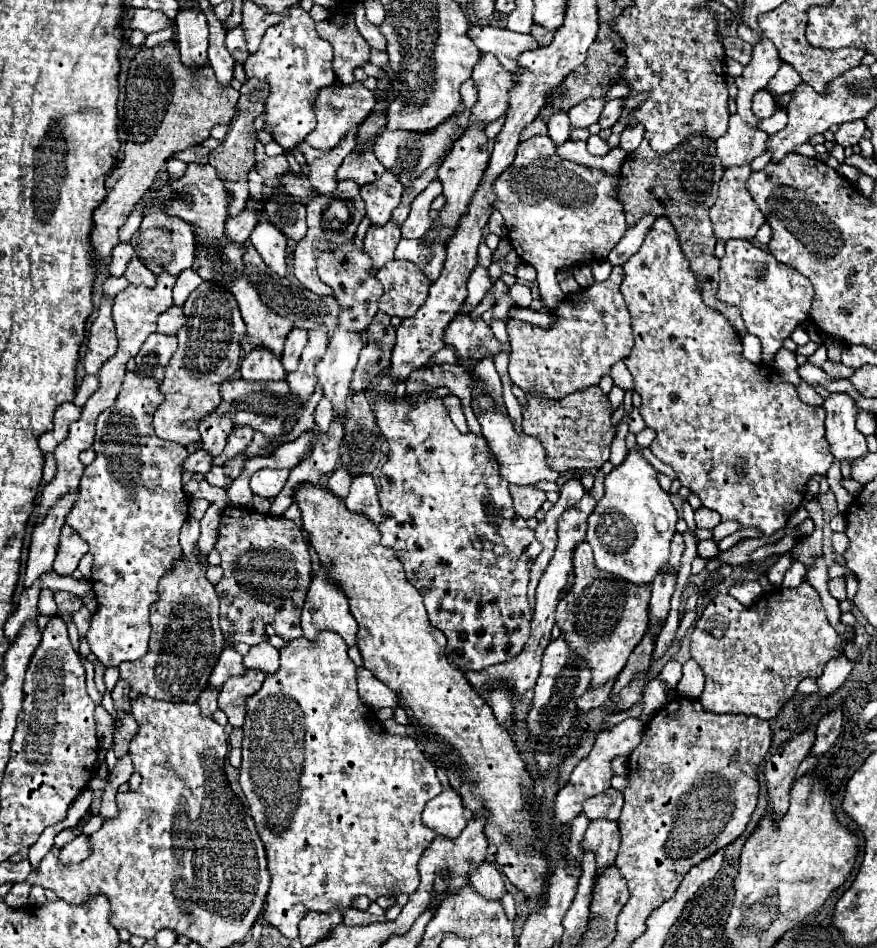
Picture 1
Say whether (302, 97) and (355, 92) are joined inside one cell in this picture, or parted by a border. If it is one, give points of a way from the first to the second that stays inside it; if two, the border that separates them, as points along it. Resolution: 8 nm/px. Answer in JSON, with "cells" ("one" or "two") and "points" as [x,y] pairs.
{"cells":"two","points":[[305,142],[305,138],[317,125],[316,114],[313,108],[313,102],[317,94],[324,87],[335,84]]}

